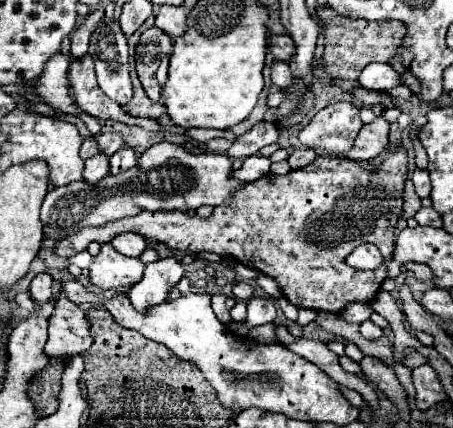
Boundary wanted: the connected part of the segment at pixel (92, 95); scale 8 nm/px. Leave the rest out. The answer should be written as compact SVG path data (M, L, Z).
M81 56L73 62L71 70L69 70L69 82L73 86L73 94L77 98L77 106L87 112L93 114L97 118L113 118L125 124L139 124L147 131L162 131L162 126L155 120L146 118L133 118L129 116L115 100L111 100L105 92L101 92L97 78L95 78L95 66L91 62L89 56Z

